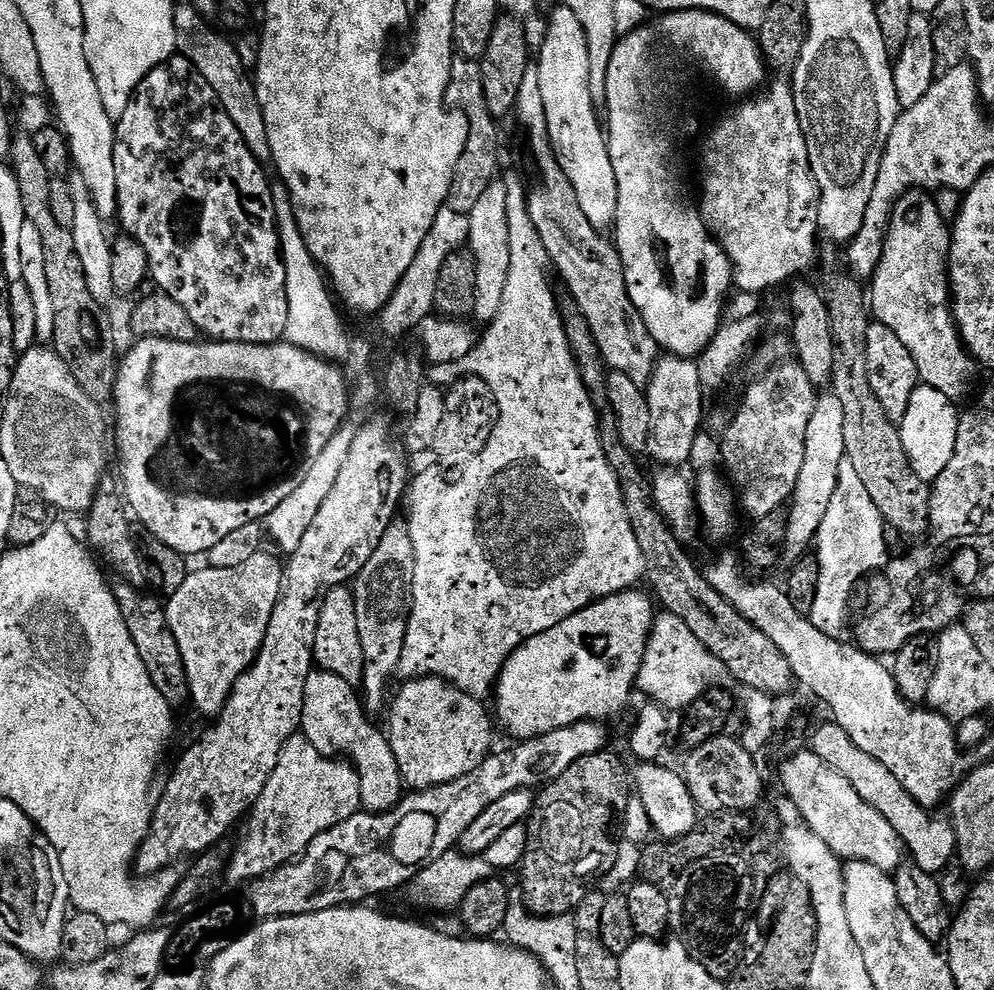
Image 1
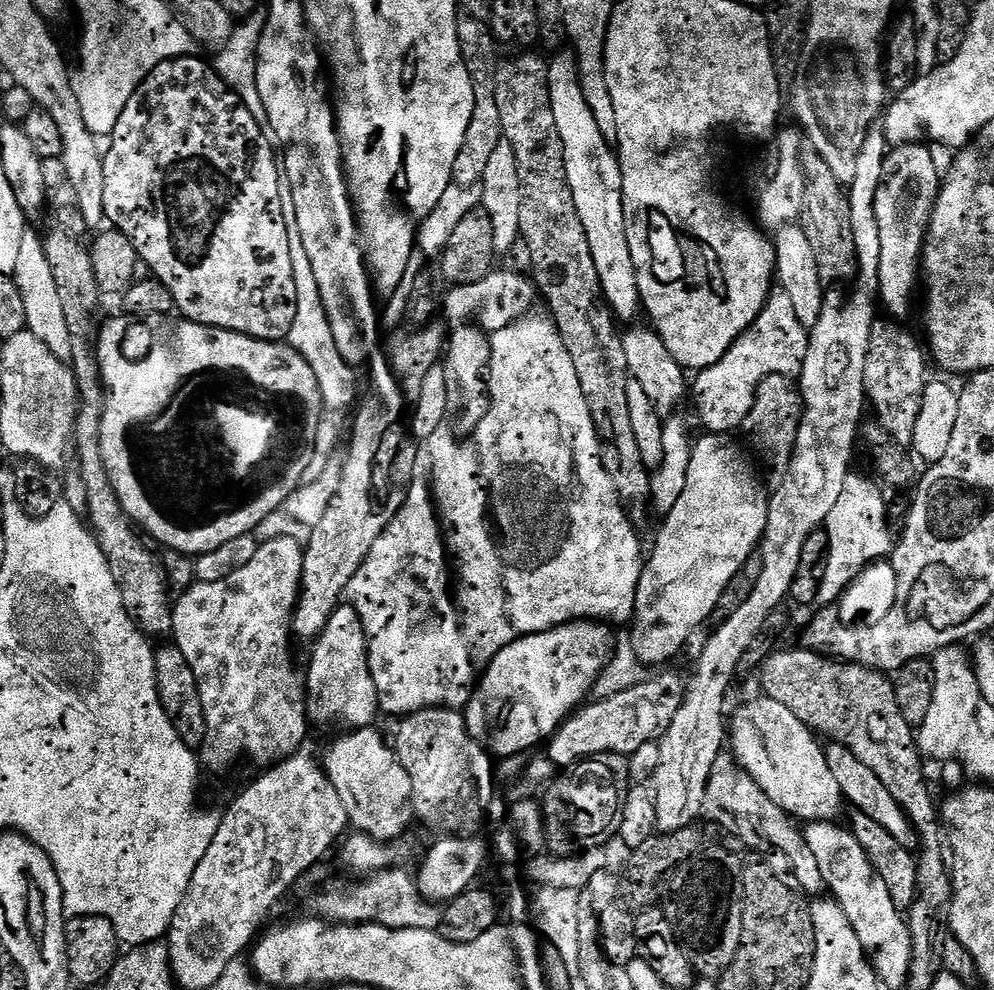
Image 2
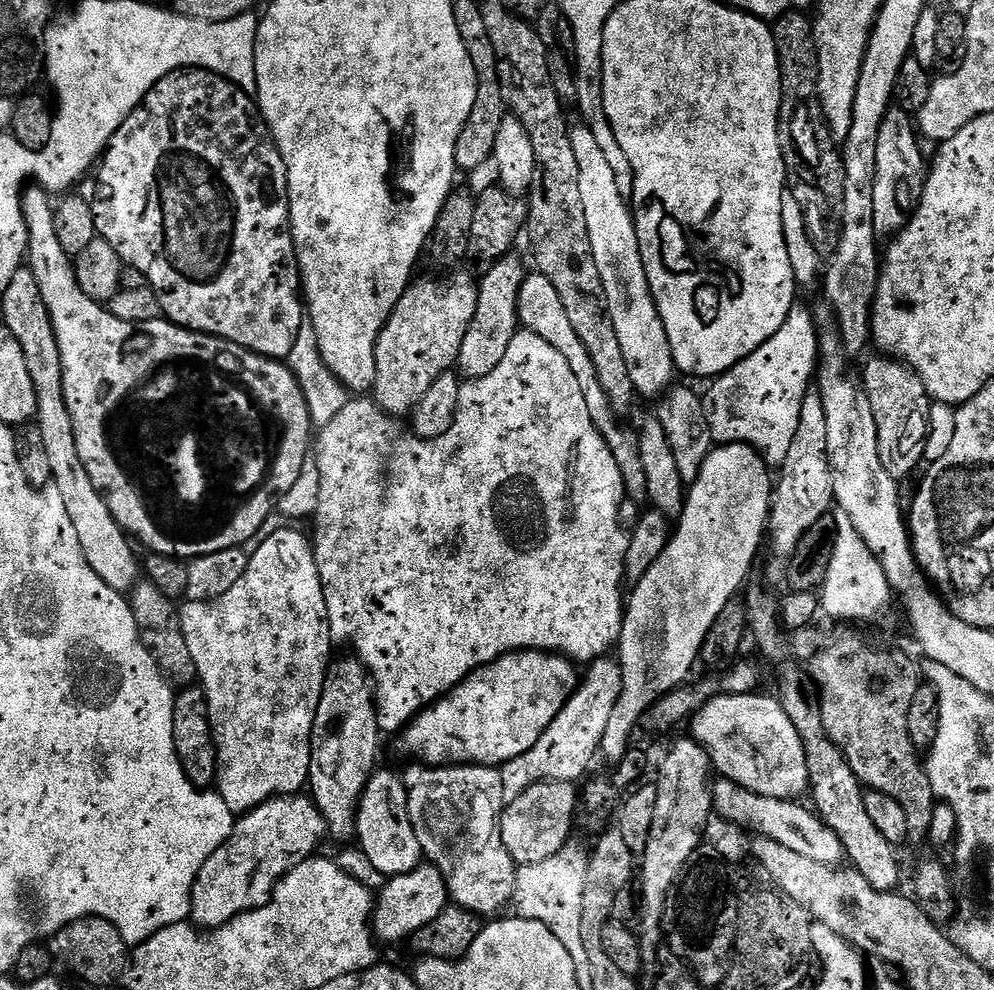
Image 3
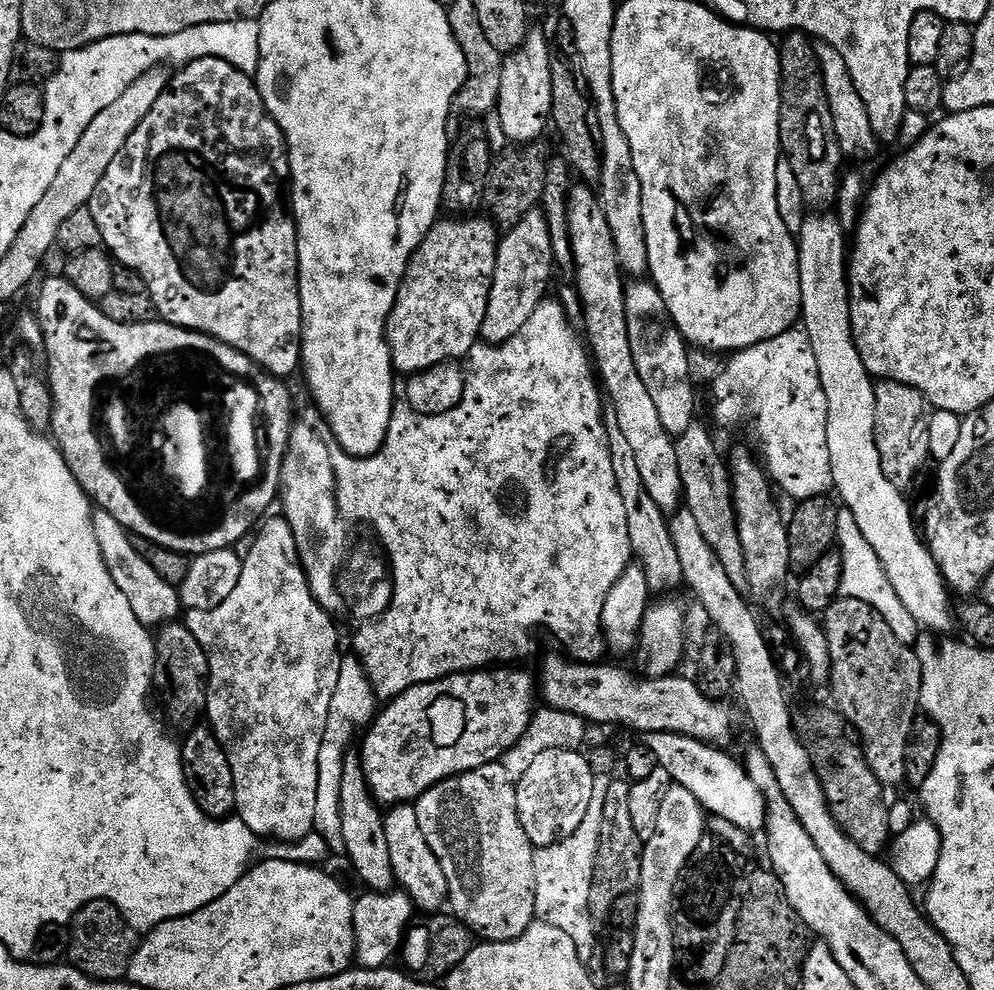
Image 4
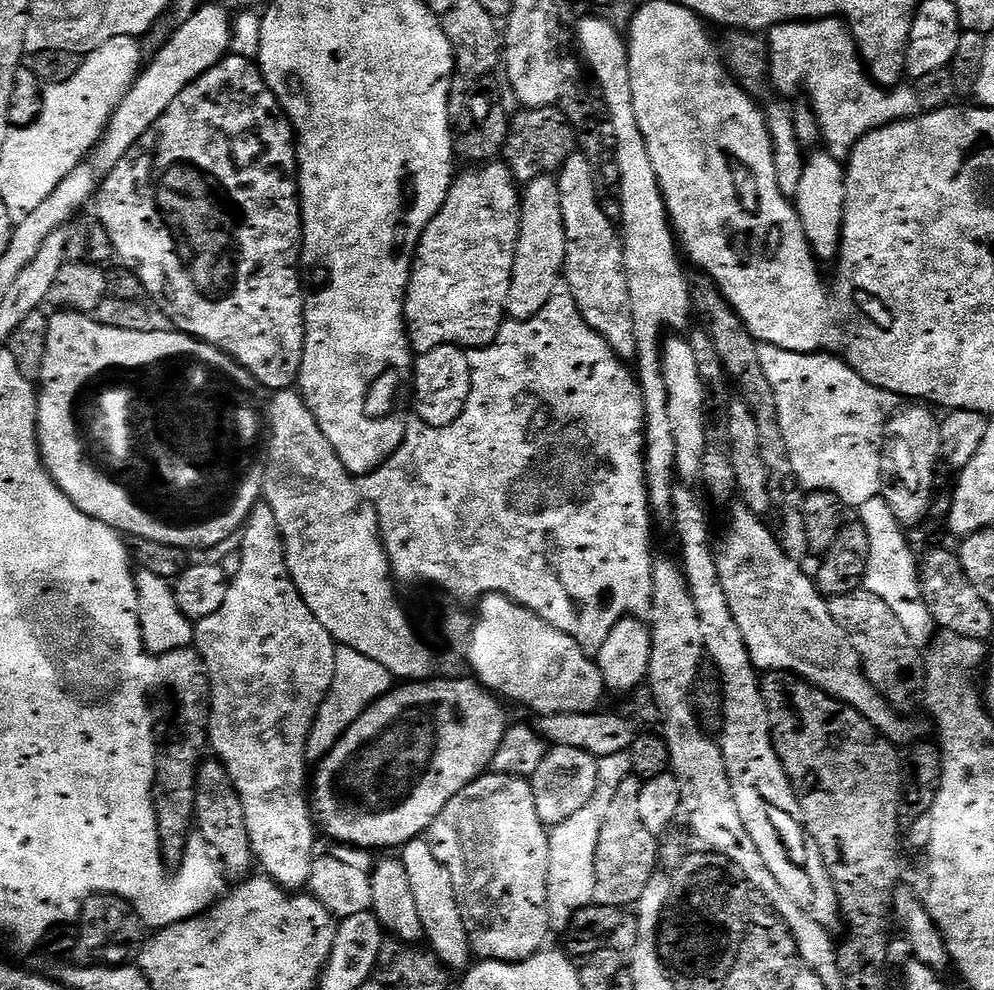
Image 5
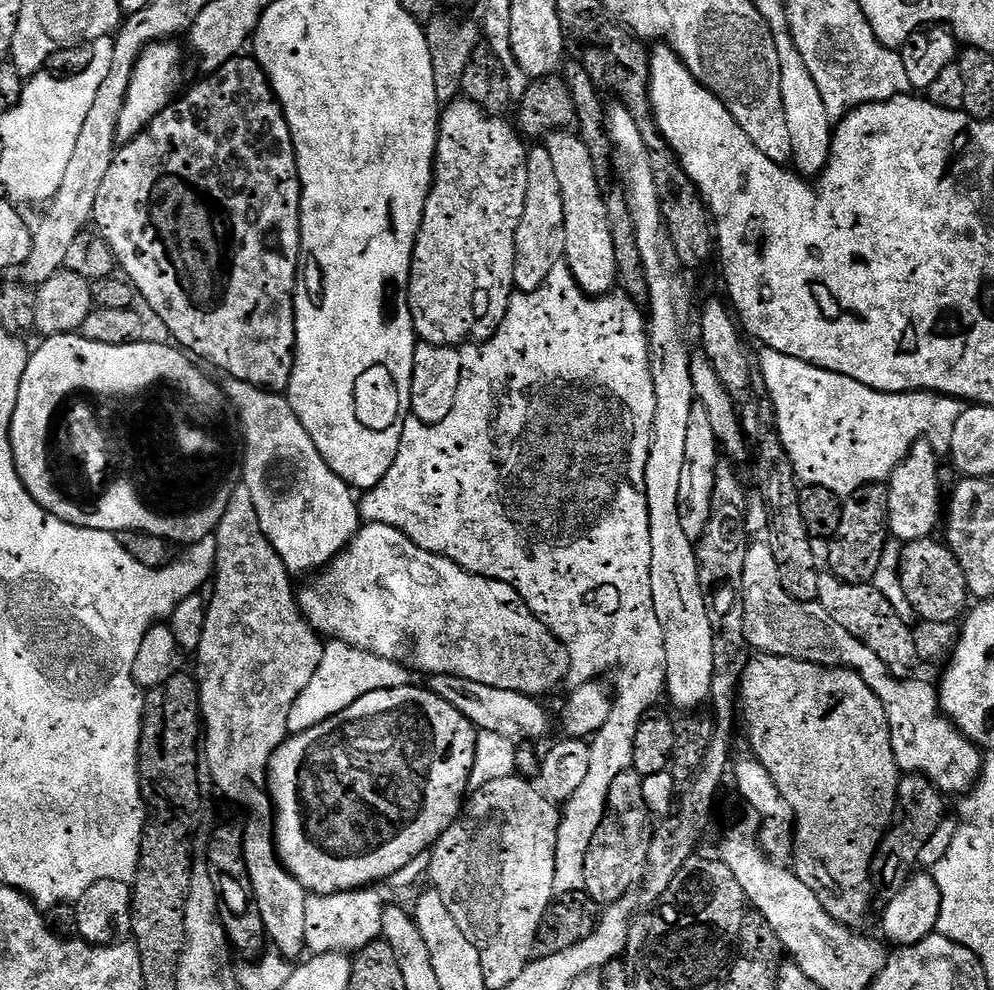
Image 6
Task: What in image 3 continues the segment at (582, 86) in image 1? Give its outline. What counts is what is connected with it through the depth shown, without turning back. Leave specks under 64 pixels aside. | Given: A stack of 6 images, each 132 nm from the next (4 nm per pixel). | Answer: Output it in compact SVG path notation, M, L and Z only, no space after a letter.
M586 126L579 127L571 129L574 158L578 158L578 190L582 194L582 210L586 213L590 250L594 254L594 266L598 266L608 313L614 322L614 334L618 334L618 346L622 346L622 358L626 358L626 370L630 370L630 382L634 382L637 393L641 397L660 398L673 387L672 375L677 375L678 369L670 350L670 338L666 338L666 326L662 326L662 318L652 297L650 282L646 278L646 266L642 266L636 221L632 219L631 207L618 190L614 170L610 170L610 165L606 163L594 134Z

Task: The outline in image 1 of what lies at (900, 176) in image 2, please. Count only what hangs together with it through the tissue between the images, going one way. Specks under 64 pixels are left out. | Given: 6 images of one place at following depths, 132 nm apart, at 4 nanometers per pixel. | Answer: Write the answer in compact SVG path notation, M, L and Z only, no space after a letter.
M910 188L900 195L900 201L892 205L892 216L888 220L888 233L884 239L882 258L876 273L870 278L870 308L875 319L890 326L902 346L910 350L914 366L918 366L920 384L925 388L938 390L954 402L961 402L972 392L976 384L978 365L972 353L964 346L956 314L952 307L952 286L948 283L948 259L952 249L950 224L938 214L936 197L931 191Z

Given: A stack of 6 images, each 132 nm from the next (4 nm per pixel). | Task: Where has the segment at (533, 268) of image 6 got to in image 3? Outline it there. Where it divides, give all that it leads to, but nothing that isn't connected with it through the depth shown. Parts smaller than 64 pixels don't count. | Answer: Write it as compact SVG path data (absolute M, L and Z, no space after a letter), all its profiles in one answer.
M509 254L495 261L489 268L492 269L485 274L484 281L481 279L478 284L480 293L474 322L470 322L470 330L466 330L466 338L462 338L458 368L468 378L490 375L498 366L498 362L506 358L506 349L509 348L518 331L519 292L526 277L524 264L516 254Z

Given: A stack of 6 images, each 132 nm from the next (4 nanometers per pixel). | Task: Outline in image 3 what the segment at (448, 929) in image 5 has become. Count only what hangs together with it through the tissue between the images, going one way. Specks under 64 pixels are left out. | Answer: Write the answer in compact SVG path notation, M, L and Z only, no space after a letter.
M377 770L372 773L364 788L364 797L360 800L356 833L365 858L372 863L373 870L381 872L384 878L412 872L421 867L425 859L414 822L408 813L408 784L400 781L392 772Z

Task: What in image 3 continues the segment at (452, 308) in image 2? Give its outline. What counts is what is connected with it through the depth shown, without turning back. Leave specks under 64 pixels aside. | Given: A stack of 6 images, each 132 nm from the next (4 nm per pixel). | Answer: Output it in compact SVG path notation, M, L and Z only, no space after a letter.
M537 272L529 273L523 282L522 290L519 292L519 323L529 332L538 334L544 341L550 342L552 346L569 362L570 368L578 380L586 408L590 413L590 420L602 434L603 440L610 447L610 452L618 464L622 473L625 497L631 502L643 502L648 500L648 487L646 479L646 468L642 462L639 435L624 428L620 422L621 417L609 400L609 396L598 378L598 370L594 367L594 360L590 356L586 344L578 337L570 318L567 317L566 306L562 303L561 295L554 288L545 275Z

